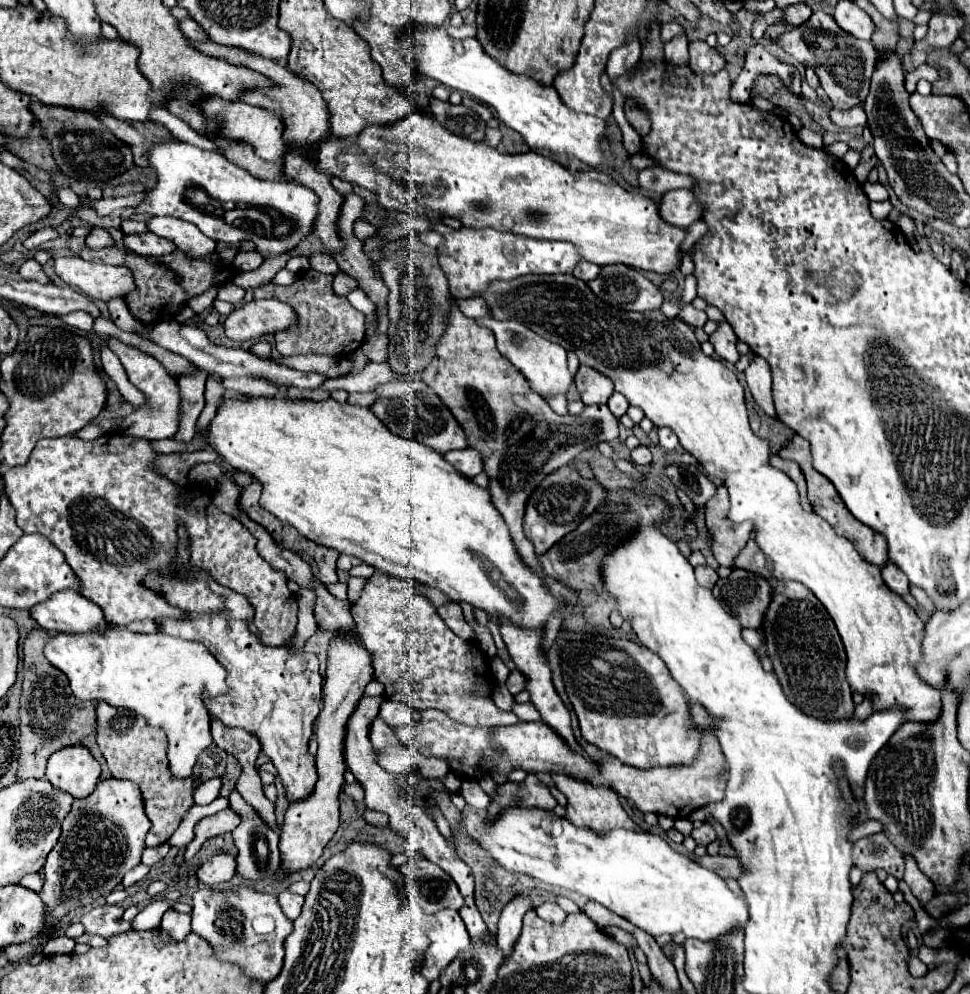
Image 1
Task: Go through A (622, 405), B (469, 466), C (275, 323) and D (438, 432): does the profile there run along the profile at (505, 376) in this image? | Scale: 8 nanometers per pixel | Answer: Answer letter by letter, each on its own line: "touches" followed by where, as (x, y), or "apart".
A: touches (611, 412)
B: touches (481, 453)
C: apart
D: touches (451, 413)

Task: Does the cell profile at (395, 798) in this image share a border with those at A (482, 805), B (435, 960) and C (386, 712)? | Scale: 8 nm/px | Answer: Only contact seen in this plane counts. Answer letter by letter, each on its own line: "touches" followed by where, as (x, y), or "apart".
A: apart
B: touches (465, 926)
C: touches (379, 707)

